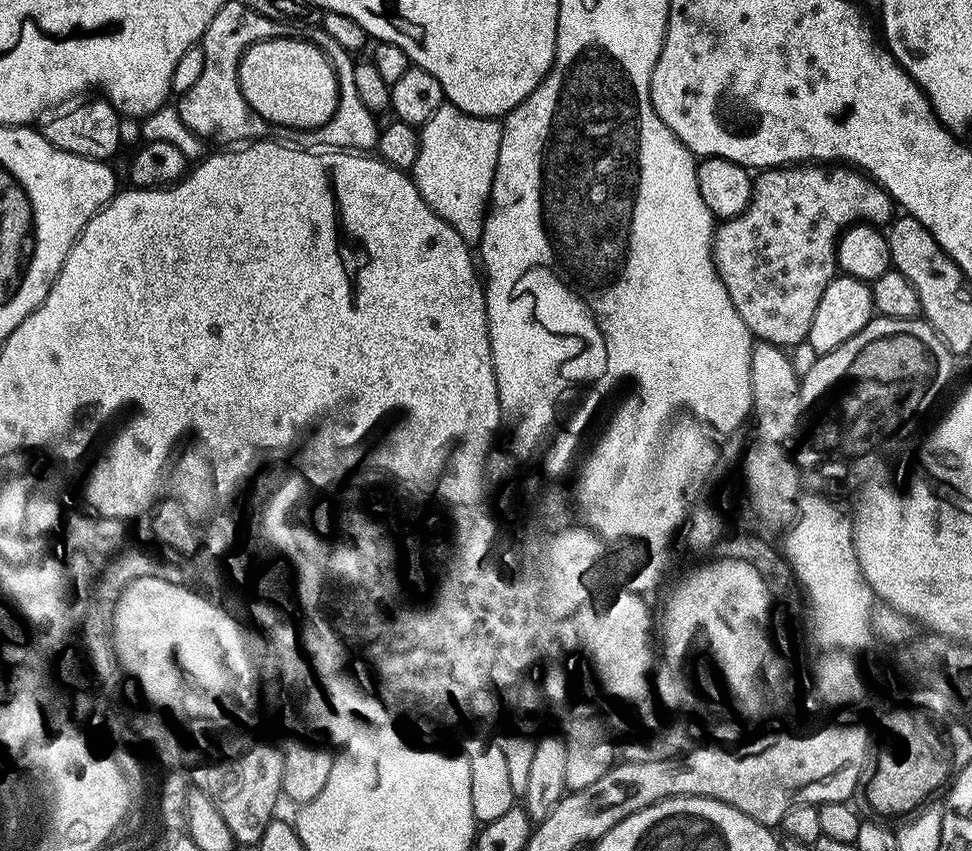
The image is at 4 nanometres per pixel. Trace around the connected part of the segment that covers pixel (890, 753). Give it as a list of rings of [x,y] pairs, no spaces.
[[[892,712],[888,716],[888,728],[892,728],[892,740],[888,740],[888,748],[884,748],[884,756],[874,756],[872,773],[867,773],[864,788],[864,800],[877,812],[877,817],[900,816],[903,812],[912,814],[917,811],[918,805],[924,800],[944,779],[949,779],[948,772],[940,762],[948,762],[948,748],[944,748],[944,740],[940,740],[940,732],[936,732],[936,724],[932,724],[932,716],[928,712]]]

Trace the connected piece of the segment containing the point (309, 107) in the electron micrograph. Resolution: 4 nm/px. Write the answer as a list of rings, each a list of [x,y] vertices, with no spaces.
[[[283,36],[273,40],[263,40],[246,50],[238,66],[238,82],[246,102],[265,125],[277,124],[280,128],[321,128],[334,114],[338,106],[338,78],[332,64],[322,54],[319,43],[300,40],[296,36]]]

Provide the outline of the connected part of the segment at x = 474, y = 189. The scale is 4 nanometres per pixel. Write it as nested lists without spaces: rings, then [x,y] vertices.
[[[445,103],[419,129],[420,153],[411,170],[412,181],[418,186],[422,198],[470,246],[479,245],[484,229],[484,217],[492,198],[492,183],[494,170],[498,166],[498,146],[502,142],[502,124],[493,118],[486,122],[486,116],[471,116],[455,108],[453,104]]]

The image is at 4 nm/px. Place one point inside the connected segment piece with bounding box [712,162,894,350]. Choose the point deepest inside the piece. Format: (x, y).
(775, 259)

